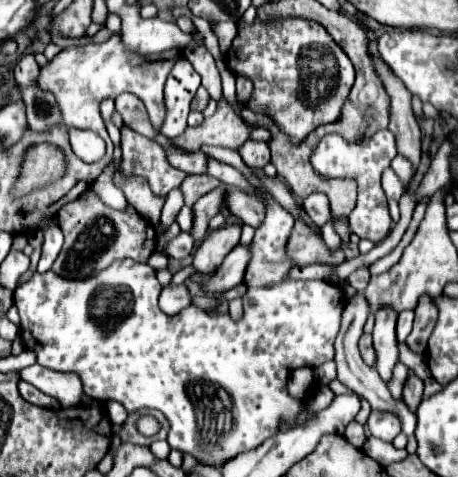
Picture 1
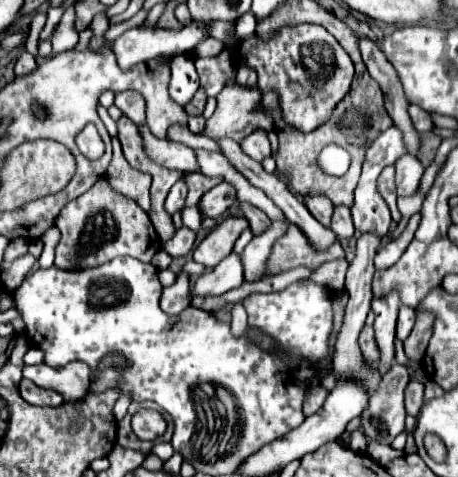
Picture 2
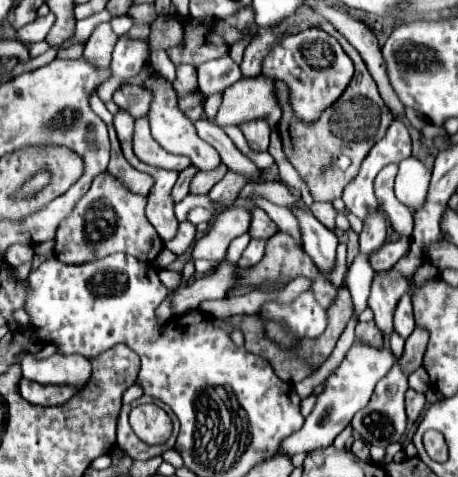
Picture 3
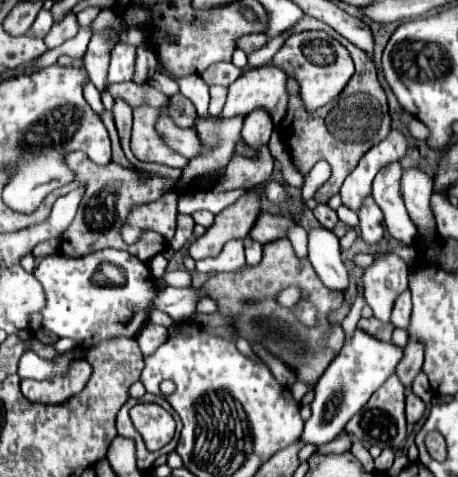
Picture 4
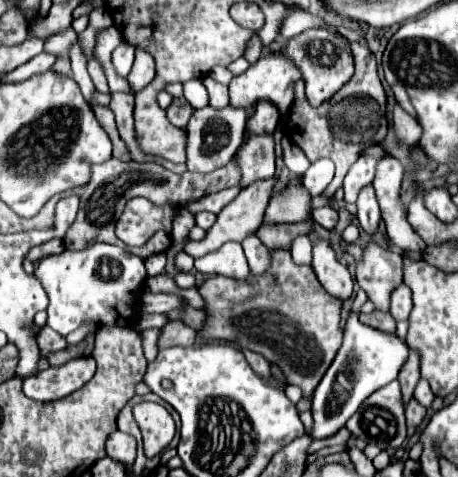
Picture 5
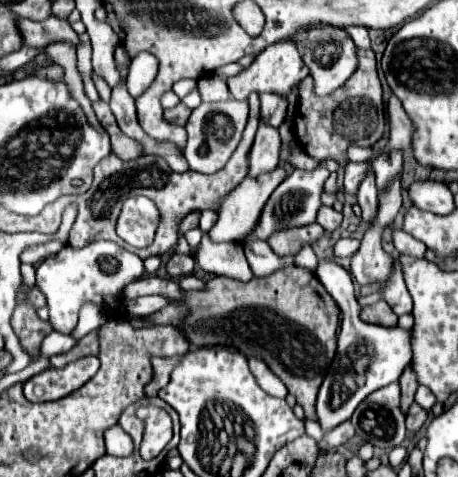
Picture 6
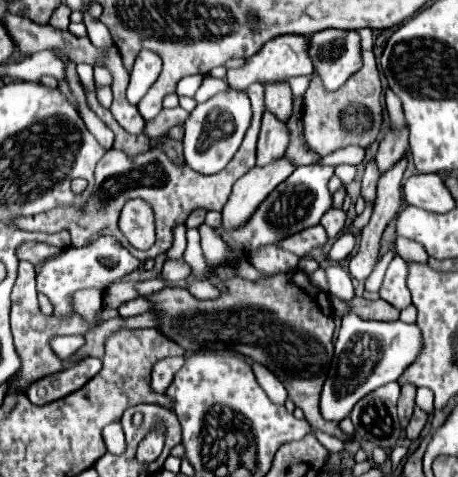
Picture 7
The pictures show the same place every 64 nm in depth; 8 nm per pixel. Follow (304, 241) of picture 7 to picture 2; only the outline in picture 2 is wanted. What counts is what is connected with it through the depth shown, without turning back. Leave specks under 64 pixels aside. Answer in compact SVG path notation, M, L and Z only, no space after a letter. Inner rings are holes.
M240 202L238 208L240 208L240 214L252 226L252 232L254 234L260 234L260 232L264 232L264 228L268 228L268 216L260 208L256 208L256 206L248 204L248 202Z

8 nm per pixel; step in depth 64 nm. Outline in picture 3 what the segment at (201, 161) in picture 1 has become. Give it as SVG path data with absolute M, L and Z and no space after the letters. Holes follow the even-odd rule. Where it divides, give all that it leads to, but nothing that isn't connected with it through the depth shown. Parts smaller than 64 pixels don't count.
M138 118L136 120L136 130L134 130L134 152L136 156L152 166L158 168L166 168L166 170L184 170L188 166L192 166L192 160L188 156L178 156L172 154L168 150L164 150L150 134L150 126L148 126L148 118Z

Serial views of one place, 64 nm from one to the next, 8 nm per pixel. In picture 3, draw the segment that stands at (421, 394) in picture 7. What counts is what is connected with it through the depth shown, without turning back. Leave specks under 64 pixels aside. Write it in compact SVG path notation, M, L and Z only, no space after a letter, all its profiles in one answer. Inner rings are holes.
M420 366L416 372L410 374L410 388L414 388L416 392L426 392L430 388L430 382L428 382L428 374L424 372L424 368Z

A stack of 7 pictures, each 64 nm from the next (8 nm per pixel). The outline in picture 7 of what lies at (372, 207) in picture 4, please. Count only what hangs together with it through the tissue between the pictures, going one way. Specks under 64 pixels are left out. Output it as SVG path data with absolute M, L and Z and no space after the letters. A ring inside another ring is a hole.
M370 162L366 166L364 178L362 178L362 198L364 198L366 204L374 204L374 200L376 200L376 184L378 184L378 178L380 178L380 172L378 172L376 164Z

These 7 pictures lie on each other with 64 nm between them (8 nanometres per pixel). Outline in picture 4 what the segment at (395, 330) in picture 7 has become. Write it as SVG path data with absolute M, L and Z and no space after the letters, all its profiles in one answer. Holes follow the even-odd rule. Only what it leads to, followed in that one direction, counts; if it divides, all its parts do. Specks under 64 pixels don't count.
M314 226L308 232L308 260L312 262L316 274L320 276L320 280L332 288L332 290L340 290L344 292L348 286L348 270L340 258L340 246L338 246L338 238L322 228L322 226ZM356 328L354 338L340 350L340 354L330 362L326 372L320 376L312 400L312 416L304 424L304 432L298 438L304 444L324 446L332 442L346 426L346 422L368 402L374 390L378 390L390 374L394 374L398 360L402 358L402 348L390 342L376 342L366 332Z

